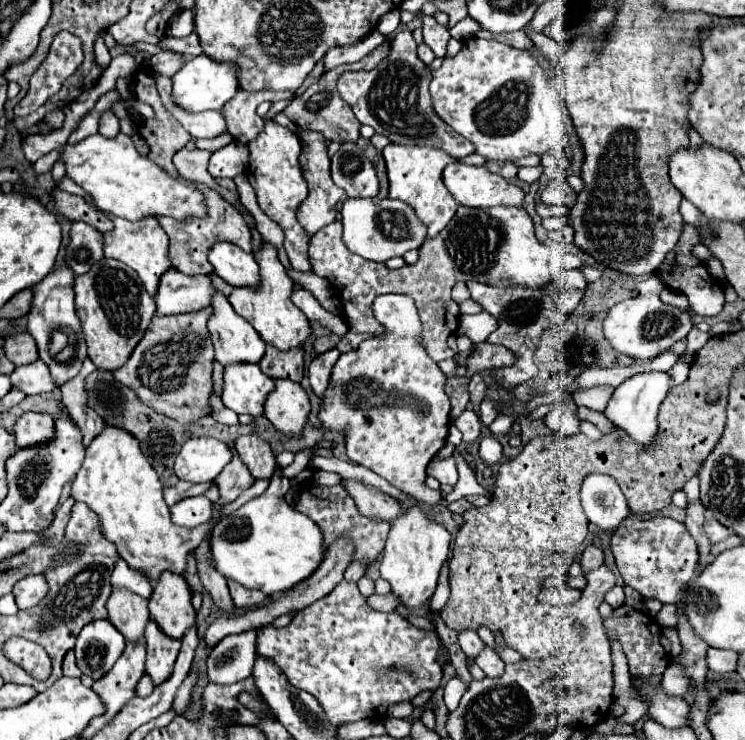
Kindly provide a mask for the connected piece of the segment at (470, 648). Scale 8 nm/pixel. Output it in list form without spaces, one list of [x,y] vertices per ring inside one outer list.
[[[463,631],[463,633],[459,633],[459,645],[461,645],[463,653],[467,657],[471,657],[471,659],[475,659],[483,651],[483,647],[485,647],[475,631]]]

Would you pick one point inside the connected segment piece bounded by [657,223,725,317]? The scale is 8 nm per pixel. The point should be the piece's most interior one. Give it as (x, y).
(705, 297)

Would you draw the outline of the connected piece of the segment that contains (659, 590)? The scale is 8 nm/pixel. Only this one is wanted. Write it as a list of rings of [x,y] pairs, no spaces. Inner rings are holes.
[[[671,517],[625,519],[611,539],[611,551],[625,583],[639,591],[643,597],[653,597],[661,603],[677,603],[681,587],[685,587],[699,569],[695,539],[689,535],[683,523]]]

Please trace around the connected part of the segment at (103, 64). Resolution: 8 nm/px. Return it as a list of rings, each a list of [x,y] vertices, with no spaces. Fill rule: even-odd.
[[[101,35],[101,37],[95,41],[95,63],[97,63],[101,69],[107,69],[109,61],[111,61],[111,55],[109,55],[109,49],[105,47],[103,35]]]

